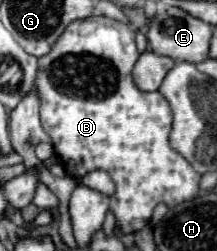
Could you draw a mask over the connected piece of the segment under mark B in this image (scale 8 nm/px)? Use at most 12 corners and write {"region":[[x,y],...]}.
{"region":[[69,23],[39,57],[41,123],[73,179],[111,175],[141,231],[201,175],[135,87],[135,31]]}

